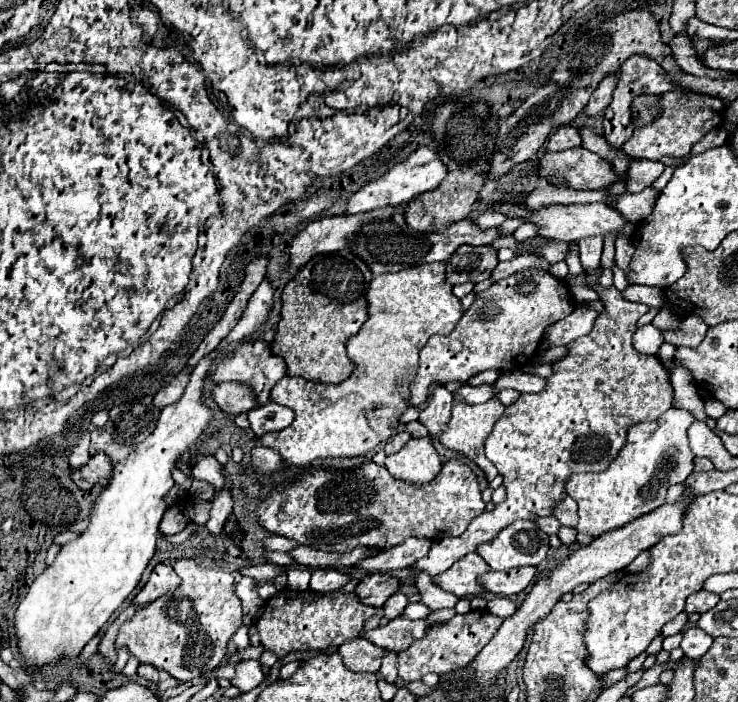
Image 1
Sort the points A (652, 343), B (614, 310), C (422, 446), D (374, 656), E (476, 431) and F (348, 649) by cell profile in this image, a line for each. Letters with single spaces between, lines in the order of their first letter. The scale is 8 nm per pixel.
A
B
C
D F
E

